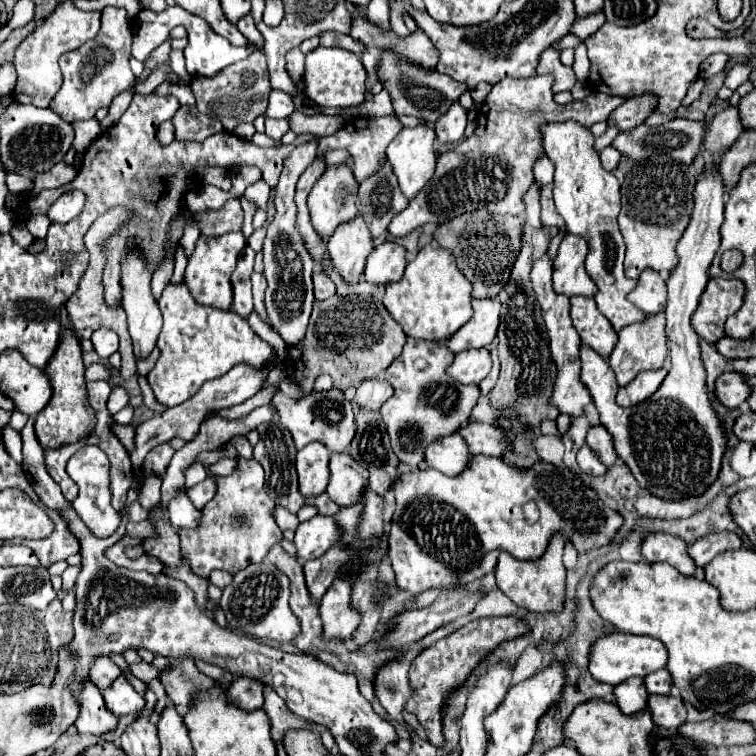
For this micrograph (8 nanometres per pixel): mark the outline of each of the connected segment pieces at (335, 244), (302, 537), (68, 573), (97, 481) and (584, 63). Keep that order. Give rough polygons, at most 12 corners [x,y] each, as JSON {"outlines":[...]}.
{"outlines":[[[361,216],[327,242],[331,264],[347,284],[359,282],[377,242]],[[313,516],[295,530],[297,558],[319,558],[337,544],[331,516]],[[69,566],[61,574],[61,590],[73,590],[79,568]],[[81,446],[67,462],[79,496],[71,504],[97,538],[121,516],[107,492],[107,456]],[[585,44],[575,46],[573,70],[577,80],[589,76],[589,58]]]}

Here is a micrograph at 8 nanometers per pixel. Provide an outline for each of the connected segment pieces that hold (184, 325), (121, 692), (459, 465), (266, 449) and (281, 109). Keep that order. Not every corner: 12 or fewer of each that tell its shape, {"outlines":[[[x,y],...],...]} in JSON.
{"outlines":[[[185,282],[159,298],[161,356],[147,374],[165,408],[271,346]],[[123,676],[101,694],[115,716],[137,716],[143,696]],[[459,434],[425,448],[427,466],[447,476],[463,472],[469,458]],[[279,420],[259,424],[253,458],[267,494],[297,514],[295,444]],[[271,92],[265,118],[287,118],[295,106],[283,92]]]}

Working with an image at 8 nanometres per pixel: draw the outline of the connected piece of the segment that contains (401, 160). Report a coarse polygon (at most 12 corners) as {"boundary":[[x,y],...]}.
{"boundary":[[403,128],[387,160],[411,200],[435,172],[435,130]]}

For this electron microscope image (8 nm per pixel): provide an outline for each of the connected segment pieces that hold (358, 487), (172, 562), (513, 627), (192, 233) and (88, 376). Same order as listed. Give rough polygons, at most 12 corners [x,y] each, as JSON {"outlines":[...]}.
{"outlines":[[[347,452],[331,454],[327,486],[339,506],[365,492],[367,470]],[[169,520],[153,524],[159,538],[143,542],[163,566],[181,566],[179,536]],[[515,616],[467,622],[425,648],[409,670],[413,712],[443,746],[441,706],[503,640]],[[195,224],[185,226],[181,244],[185,246],[187,256],[193,242],[199,238],[201,230]],[[91,364],[85,370],[85,380],[109,380],[109,368]]]}

